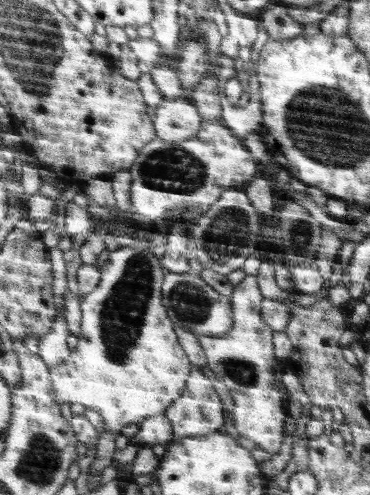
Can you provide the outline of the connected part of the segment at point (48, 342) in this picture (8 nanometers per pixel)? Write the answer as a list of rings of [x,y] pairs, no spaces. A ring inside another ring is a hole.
[[[58,316],[58,320],[53,323],[53,328],[48,334],[38,340],[38,355],[43,358],[48,368],[63,365],[70,355],[66,339],[70,331],[65,320],[65,316]]]

